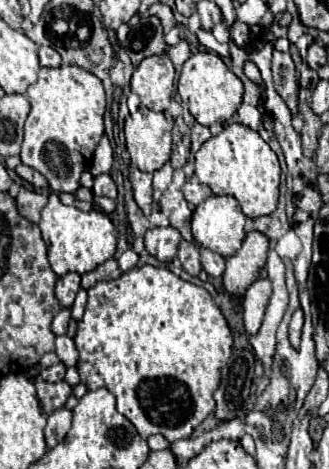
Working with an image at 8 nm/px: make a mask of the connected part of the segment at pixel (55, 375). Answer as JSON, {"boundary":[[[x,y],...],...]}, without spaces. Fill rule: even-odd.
{"boundary":[[[58,363],[58,365],[52,365],[52,367],[48,367],[48,369],[42,369],[42,371],[40,371],[40,377],[42,377],[44,381],[58,383],[58,381],[64,381],[64,373],[66,373],[66,367],[64,367],[62,363]]]}

